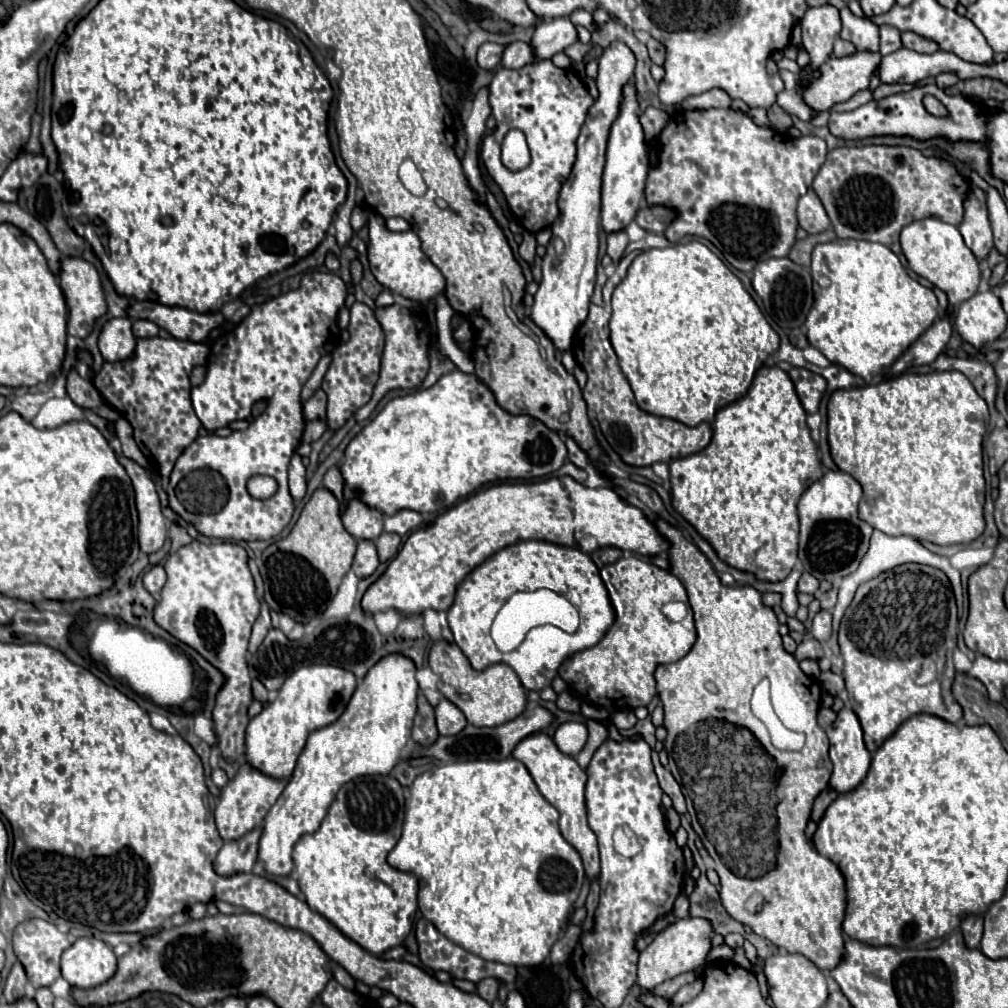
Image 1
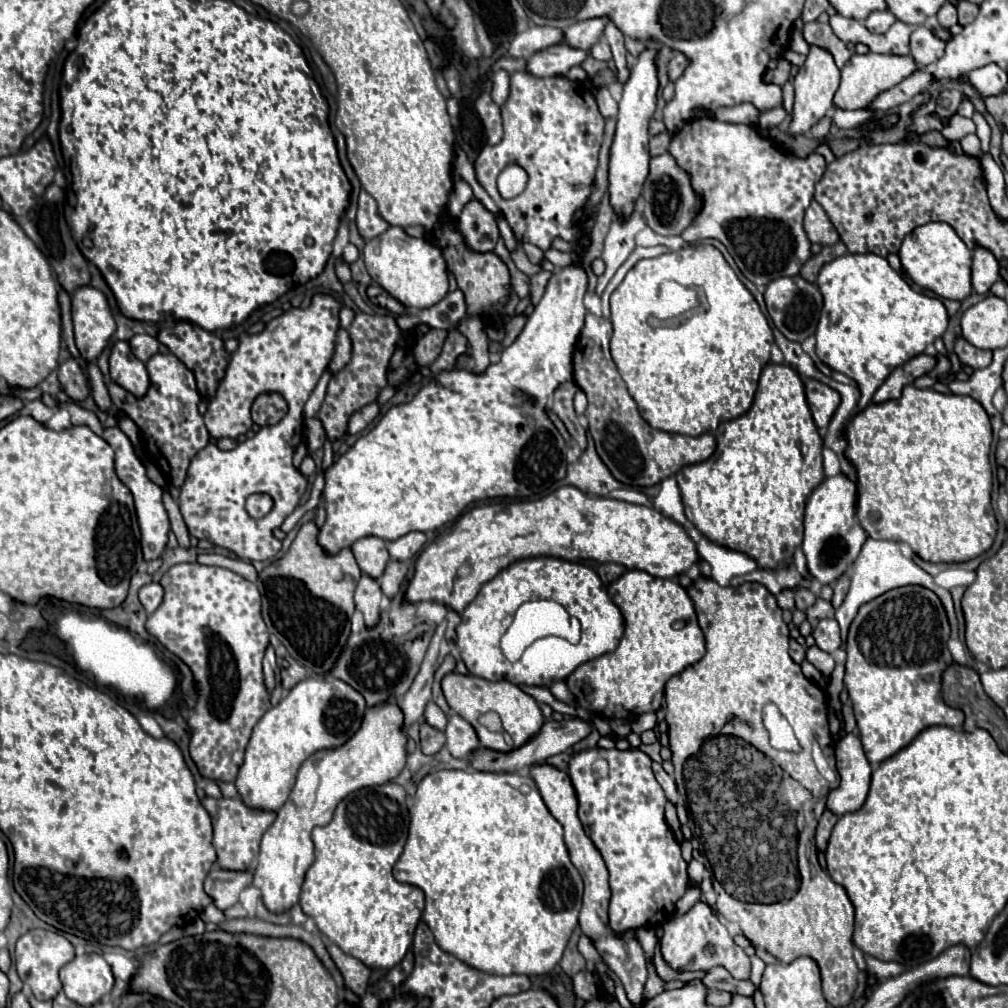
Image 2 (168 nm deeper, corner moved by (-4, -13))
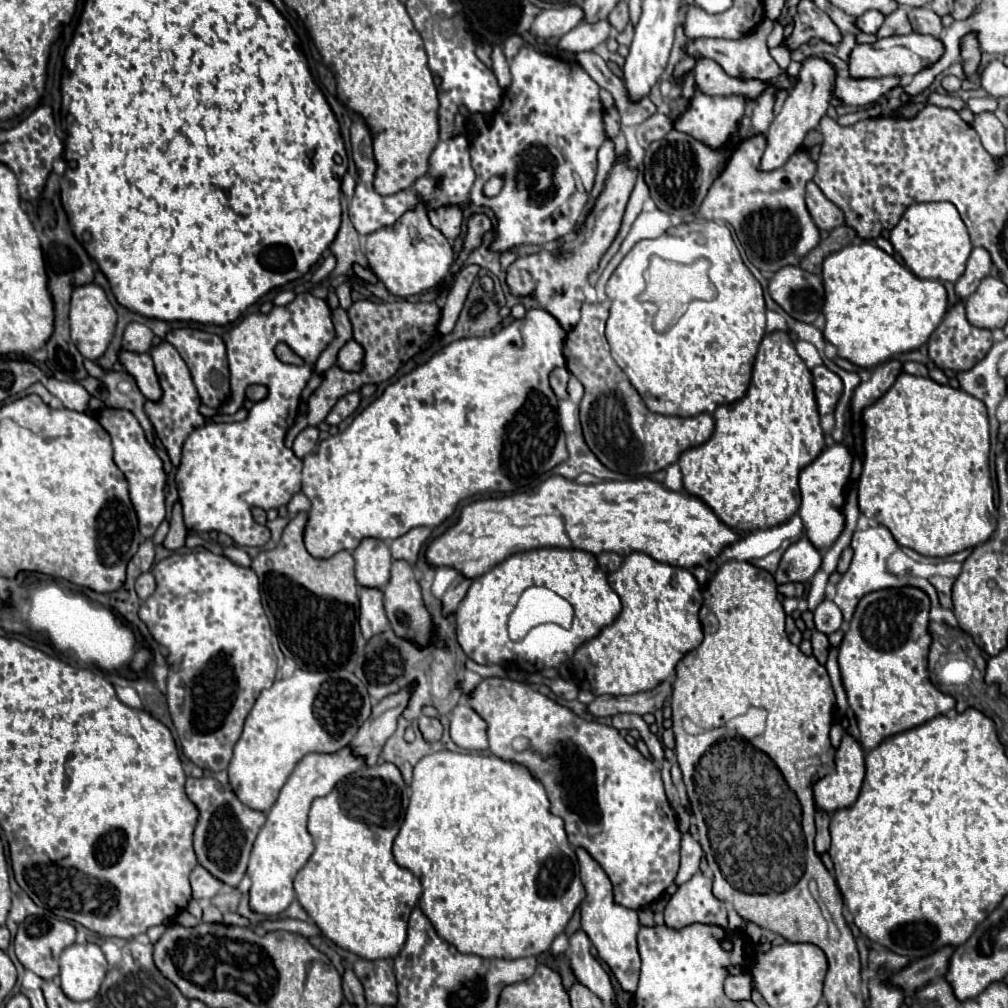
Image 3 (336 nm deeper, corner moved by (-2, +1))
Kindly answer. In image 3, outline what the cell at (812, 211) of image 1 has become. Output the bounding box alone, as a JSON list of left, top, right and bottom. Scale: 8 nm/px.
[807,182,845,230]

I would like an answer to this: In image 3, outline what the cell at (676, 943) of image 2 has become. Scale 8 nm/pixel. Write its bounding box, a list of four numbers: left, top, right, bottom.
[665,872,733,952]

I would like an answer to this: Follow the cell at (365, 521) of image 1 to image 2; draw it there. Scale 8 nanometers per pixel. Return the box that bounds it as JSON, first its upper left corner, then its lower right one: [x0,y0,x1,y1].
[351,536,389,580]

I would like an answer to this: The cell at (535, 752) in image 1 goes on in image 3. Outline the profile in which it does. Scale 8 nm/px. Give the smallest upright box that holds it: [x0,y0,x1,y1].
[575,848,641,994]

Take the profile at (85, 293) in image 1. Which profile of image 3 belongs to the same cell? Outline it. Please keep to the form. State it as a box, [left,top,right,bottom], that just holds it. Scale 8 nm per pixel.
[69,284,117,360]

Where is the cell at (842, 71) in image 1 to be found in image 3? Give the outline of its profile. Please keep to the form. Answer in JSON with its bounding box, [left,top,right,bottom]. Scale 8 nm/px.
[849,34,943,78]

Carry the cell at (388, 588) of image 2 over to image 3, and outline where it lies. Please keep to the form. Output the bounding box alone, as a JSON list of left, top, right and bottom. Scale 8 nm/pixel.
[383,560,433,646]

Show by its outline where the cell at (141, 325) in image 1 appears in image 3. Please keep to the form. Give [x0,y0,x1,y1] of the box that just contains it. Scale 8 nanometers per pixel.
[123,322,153,352]

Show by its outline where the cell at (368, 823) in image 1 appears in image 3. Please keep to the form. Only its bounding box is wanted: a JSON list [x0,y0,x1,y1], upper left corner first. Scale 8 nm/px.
[295,764,421,960]

